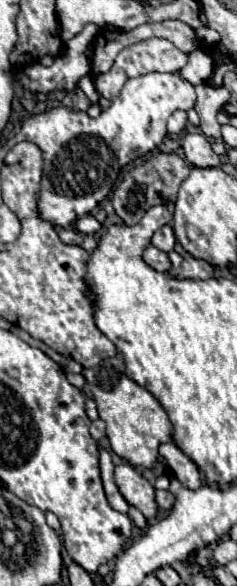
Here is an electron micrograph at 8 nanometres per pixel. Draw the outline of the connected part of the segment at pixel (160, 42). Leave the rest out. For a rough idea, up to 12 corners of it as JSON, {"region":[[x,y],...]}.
{"region":[[163,38],[123,48],[95,88],[119,96],[127,78],[179,72],[187,54]]}

